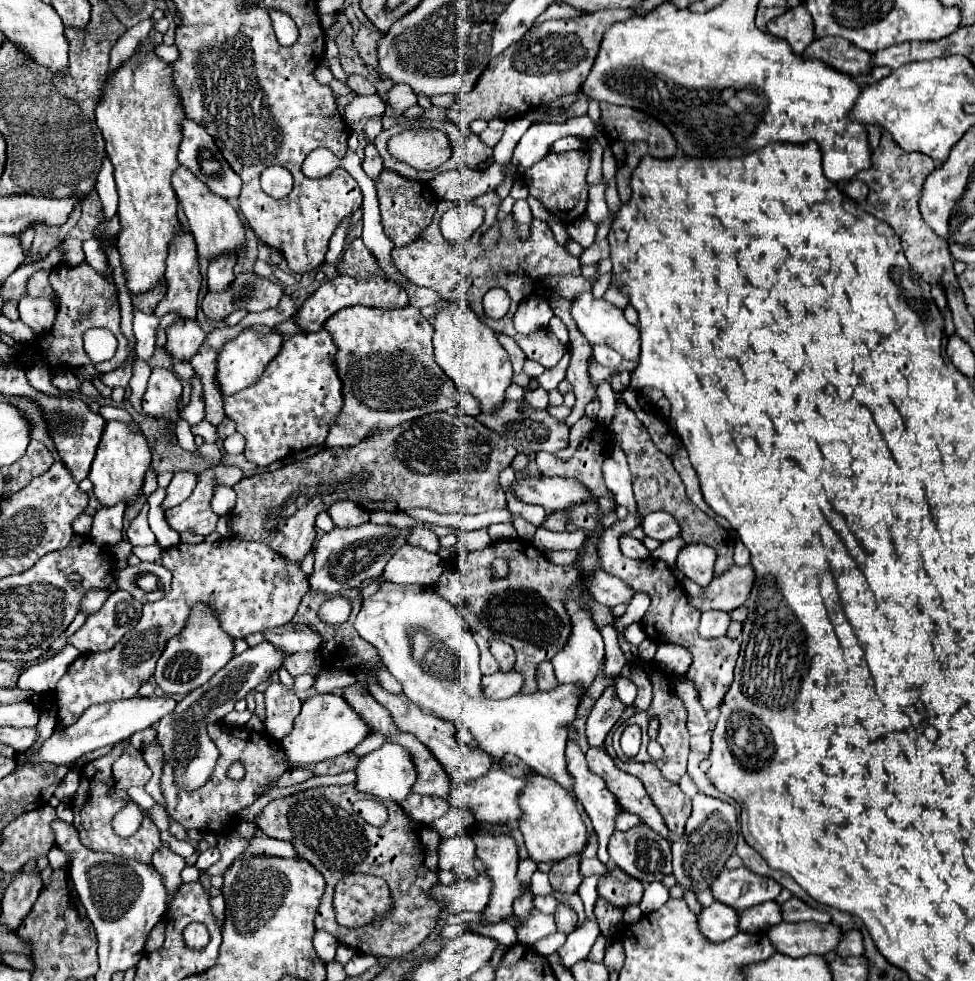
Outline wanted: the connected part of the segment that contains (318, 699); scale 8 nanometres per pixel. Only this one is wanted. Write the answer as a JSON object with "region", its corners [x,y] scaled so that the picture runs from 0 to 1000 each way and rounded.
{"region":[[[325,707],[311,716],[309,728],[303,732],[301,746],[294,752],[290,752],[288,762],[296,773],[294,779],[298,783],[305,783],[305,781],[315,781],[321,777],[329,777],[329,775],[354,769],[362,765],[366,758],[370,758],[381,746],[383,742],[354,716],[352,709]]]}

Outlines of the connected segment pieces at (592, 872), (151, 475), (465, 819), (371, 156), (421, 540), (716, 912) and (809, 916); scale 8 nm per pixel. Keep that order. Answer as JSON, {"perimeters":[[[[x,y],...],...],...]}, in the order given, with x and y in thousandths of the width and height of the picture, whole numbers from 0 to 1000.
{"perimeters":[[[[598,875],[596,887],[598,887],[598,893],[621,893],[621,891],[625,891],[625,883],[614,879],[614,875]]],[[[153,477],[149,483],[149,493],[147,493],[147,506],[153,508],[161,499],[161,489],[159,489],[159,479]]],[[[461,824],[461,828],[454,830],[452,834],[448,834],[446,838],[442,838],[442,842],[446,842],[446,846],[450,846],[452,854],[463,854],[463,852],[475,848],[477,844],[486,842],[487,839],[481,825]]],[[[376,149],[376,151],[374,151],[372,173],[374,173],[374,177],[376,177],[381,183],[385,183],[385,181],[391,177],[391,173],[393,173],[393,165],[391,165],[391,159],[387,157],[385,149]]],[[[432,534],[432,536],[422,536],[419,538],[419,552],[426,555],[426,557],[432,557],[440,563],[450,563],[450,548],[448,544],[444,542],[444,538],[440,538],[438,534]]],[[[731,919],[715,934],[721,954],[729,960],[744,960],[758,950],[758,930],[739,919]]],[[[811,915],[811,917],[807,917],[803,924],[803,938],[805,940],[822,940],[822,938],[838,938],[838,940],[842,940],[842,938],[852,938],[852,932],[850,930],[842,930],[842,928],[836,928],[836,926],[832,926],[830,922],[826,922],[824,917],[819,917],[819,915]]]]}

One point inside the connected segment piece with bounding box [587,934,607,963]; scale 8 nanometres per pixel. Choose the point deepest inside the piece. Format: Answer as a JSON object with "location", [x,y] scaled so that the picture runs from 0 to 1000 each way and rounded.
{"location":[612,971]}

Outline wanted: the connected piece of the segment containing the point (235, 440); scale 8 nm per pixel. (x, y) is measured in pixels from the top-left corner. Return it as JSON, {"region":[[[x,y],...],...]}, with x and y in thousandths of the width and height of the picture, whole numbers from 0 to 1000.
{"region":[[[239,442],[229,451],[229,455],[231,455],[231,461],[235,463],[247,463],[251,457],[251,446],[247,442]]]}

